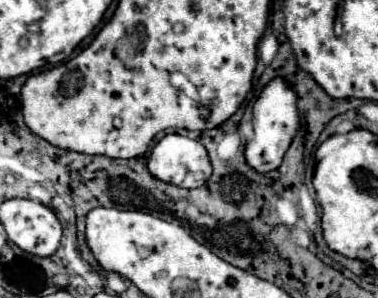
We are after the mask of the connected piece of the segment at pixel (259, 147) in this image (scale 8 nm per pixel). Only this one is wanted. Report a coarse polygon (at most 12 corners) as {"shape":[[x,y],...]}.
{"shape":[[272,78],[252,108],[246,164],[282,164],[300,130],[297,96]]}

